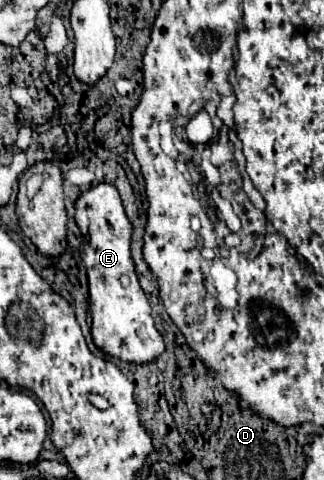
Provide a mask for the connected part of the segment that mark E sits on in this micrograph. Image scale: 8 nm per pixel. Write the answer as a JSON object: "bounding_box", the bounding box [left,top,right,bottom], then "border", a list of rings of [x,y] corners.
{"bounding_box":[74,184,164,362],"border":[[[96,184],[78,196],[74,208],[76,224],[84,236],[82,260],[88,270],[94,344],[106,354],[126,362],[152,362],[164,352],[164,340],[154,328],[150,304],[134,272],[134,262],[130,258],[132,224],[124,212],[118,190],[112,184]]]}

